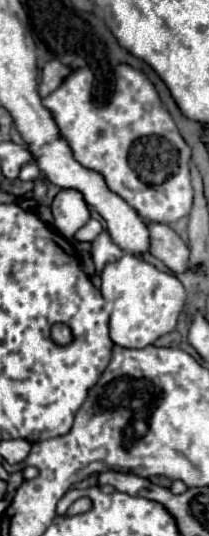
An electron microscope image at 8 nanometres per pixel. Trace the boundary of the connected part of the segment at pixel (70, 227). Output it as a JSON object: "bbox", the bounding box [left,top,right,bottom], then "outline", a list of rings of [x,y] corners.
{"bbox":[51,189,89,239],"outline":[[[59,189],[51,203],[53,227],[65,237],[71,239],[75,233],[89,221],[89,205],[83,199],[83,193],[77,189]]]}

